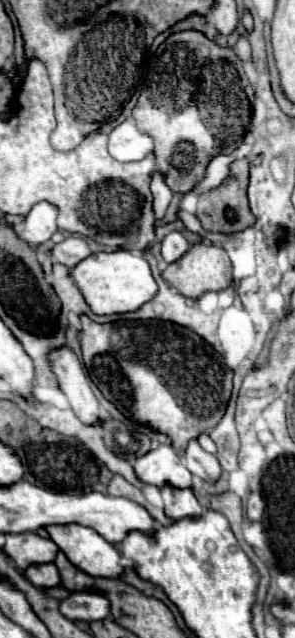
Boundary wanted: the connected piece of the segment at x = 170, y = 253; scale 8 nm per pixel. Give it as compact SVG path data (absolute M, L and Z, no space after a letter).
M172 230L170 234L166 234L166 238L162 240L162 258L170 264L176 262L186 250L190 248L188 240L182 236L182 232Z

